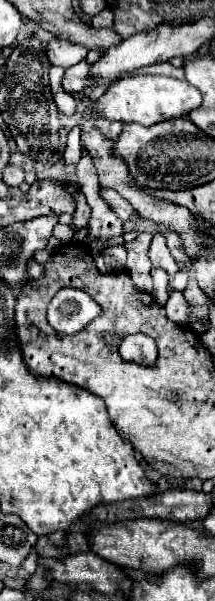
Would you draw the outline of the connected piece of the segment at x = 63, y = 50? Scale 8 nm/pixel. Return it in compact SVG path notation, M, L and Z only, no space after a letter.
M51 38L47 44L47 58L53 66L61 66L61 68L69 68L81 60L85 60L87 56L87 48L67 42L67 40L59 40L59 38Z

